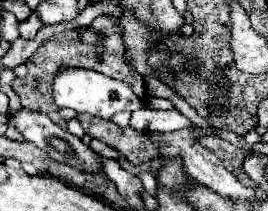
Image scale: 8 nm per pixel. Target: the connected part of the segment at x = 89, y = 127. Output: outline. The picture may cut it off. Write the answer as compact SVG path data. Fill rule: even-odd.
M77 114L76 117L85 133L91 138L98 138L118 150L122 156L128 158L130 164L144 164L152 158L158 158L156 146L150 142L146 132L138 132L134 128L120 128L110 120L96 120L89 114Z

